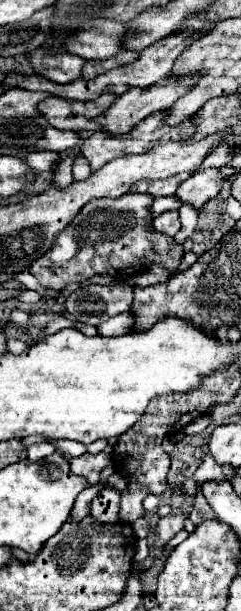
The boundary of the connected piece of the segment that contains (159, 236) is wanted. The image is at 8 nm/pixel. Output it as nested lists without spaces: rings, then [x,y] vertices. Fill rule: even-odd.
[[[125,193],[117,199],[89,201],[75,215],[75,221],[59,233],[53,247],[31,265],[31,275],[43,287],[61,291],[69,283],[81,283],[81,275],[111,275],[117,281],[127,281],[151,265],[163,265],[169,271],[177,271],[183,259],[183,245],[153,227],[147,227],[147,223],[153,221],[149,211],[153,201],[155,197],[151,193]]]

